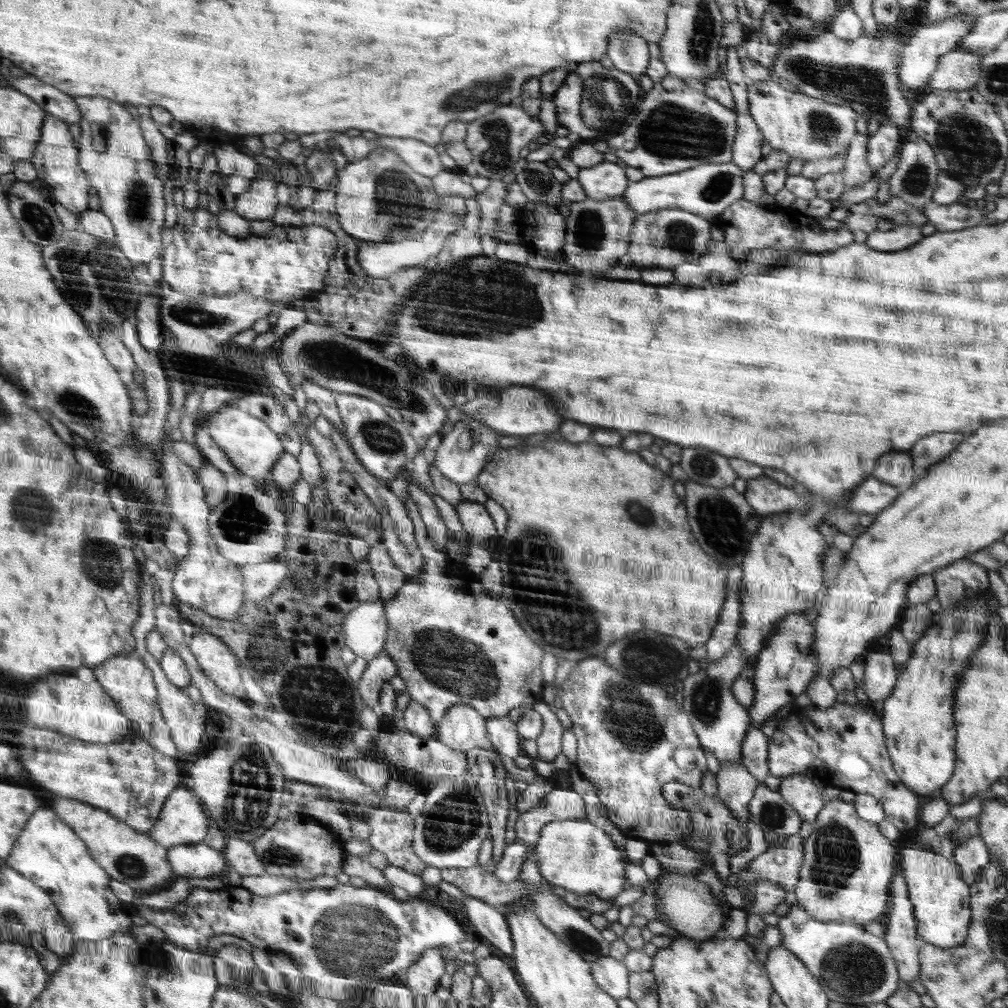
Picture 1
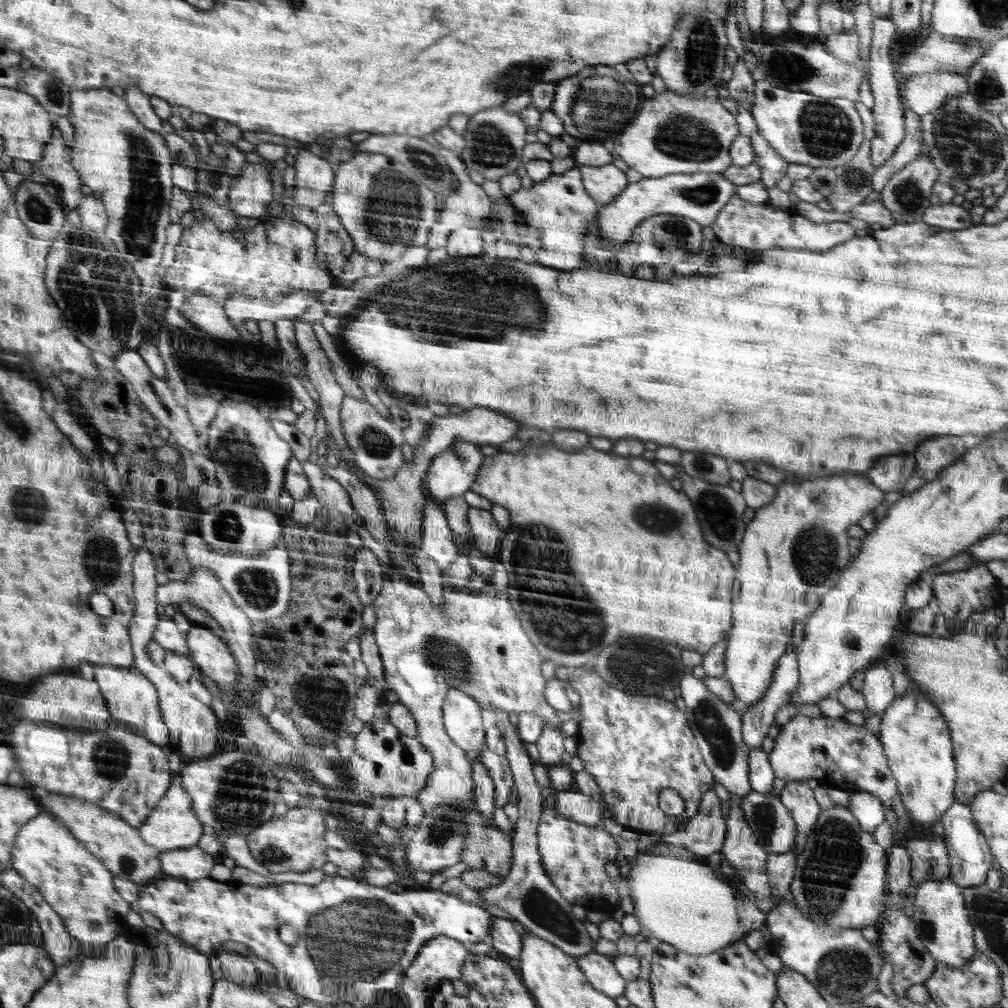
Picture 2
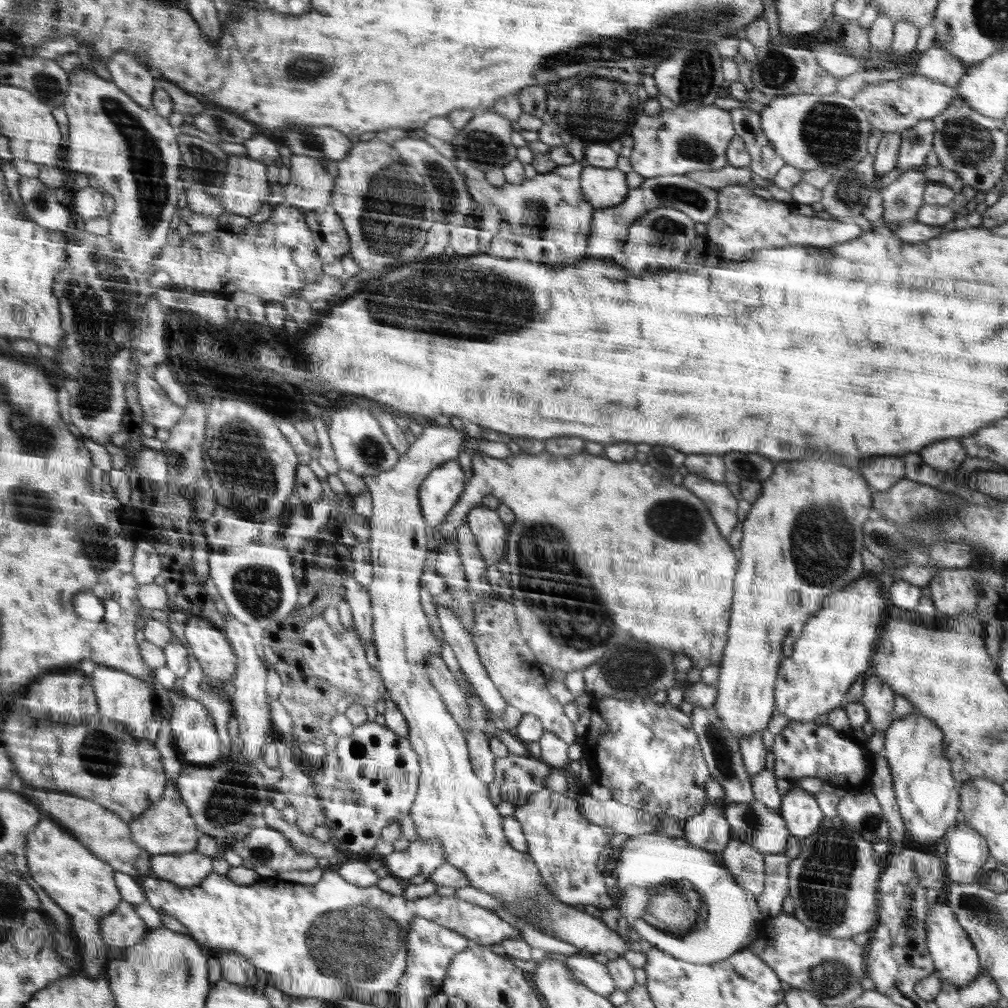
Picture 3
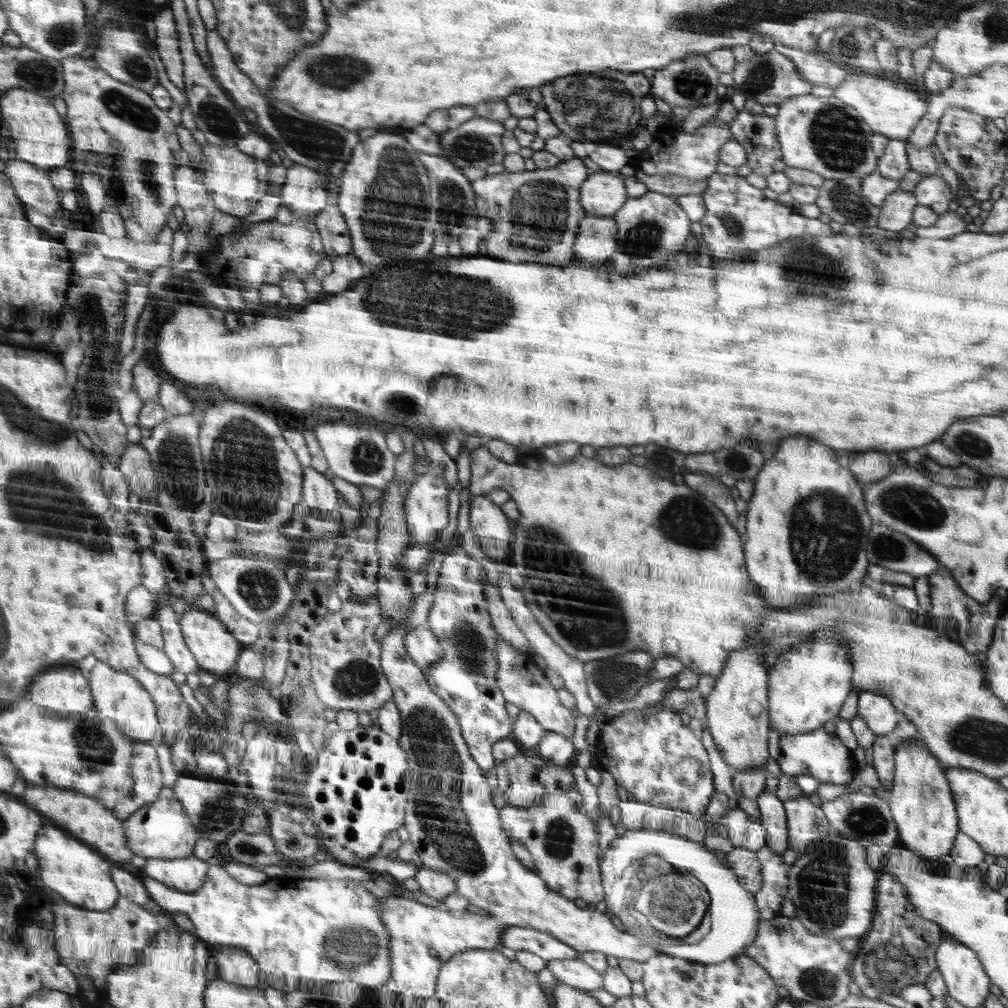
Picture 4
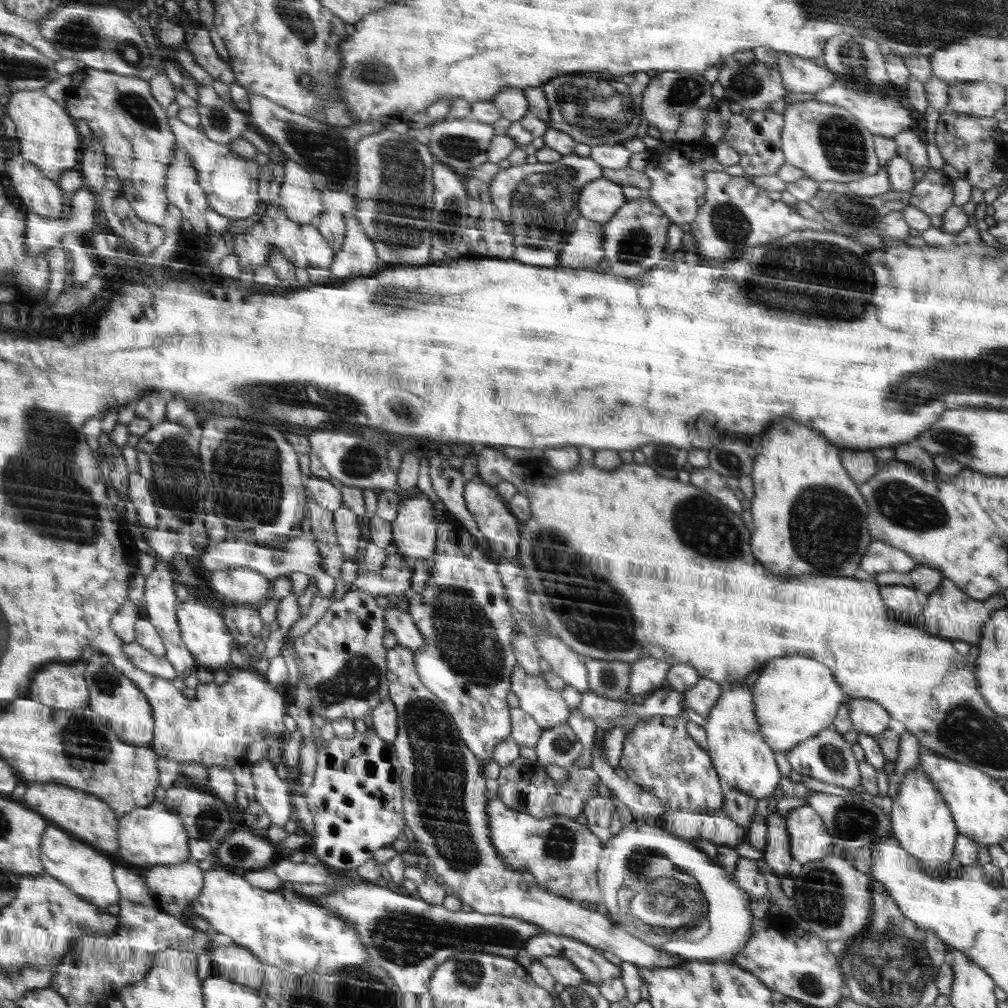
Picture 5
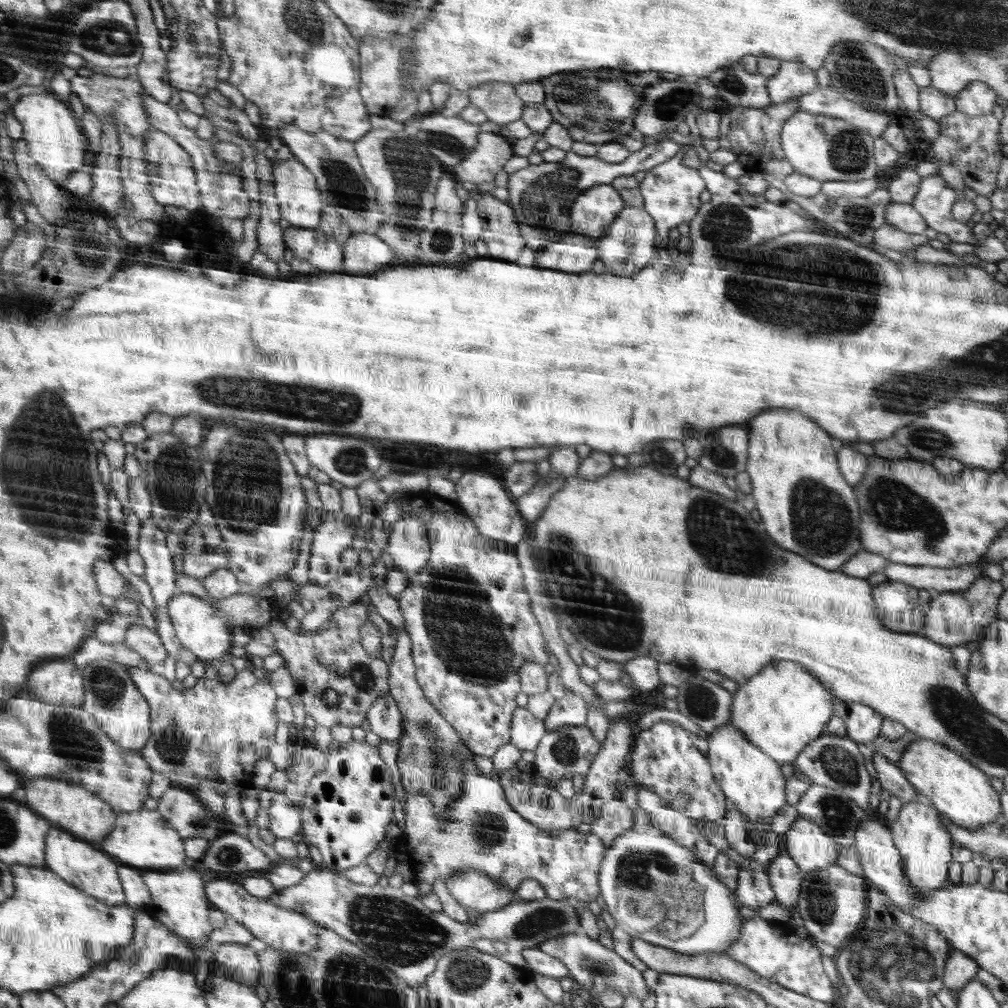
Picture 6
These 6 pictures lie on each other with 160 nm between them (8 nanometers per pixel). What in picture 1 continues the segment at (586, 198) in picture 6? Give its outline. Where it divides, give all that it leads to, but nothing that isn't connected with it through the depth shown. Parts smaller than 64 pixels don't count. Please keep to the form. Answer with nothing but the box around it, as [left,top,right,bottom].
[577,161,629,200]

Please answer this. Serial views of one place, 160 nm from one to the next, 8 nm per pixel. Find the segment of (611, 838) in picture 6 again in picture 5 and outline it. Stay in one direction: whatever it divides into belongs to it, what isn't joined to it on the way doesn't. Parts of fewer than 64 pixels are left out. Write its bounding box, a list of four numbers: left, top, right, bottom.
[583,795,624,842]

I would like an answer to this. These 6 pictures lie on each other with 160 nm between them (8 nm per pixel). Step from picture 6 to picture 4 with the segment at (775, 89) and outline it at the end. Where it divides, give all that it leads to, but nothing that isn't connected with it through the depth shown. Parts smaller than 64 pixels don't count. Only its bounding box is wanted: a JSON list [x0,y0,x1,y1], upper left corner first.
[774,42,851,88]

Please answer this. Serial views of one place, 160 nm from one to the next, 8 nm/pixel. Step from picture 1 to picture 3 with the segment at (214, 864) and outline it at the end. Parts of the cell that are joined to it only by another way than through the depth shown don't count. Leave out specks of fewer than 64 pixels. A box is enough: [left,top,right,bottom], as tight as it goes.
[153,851,212,886]

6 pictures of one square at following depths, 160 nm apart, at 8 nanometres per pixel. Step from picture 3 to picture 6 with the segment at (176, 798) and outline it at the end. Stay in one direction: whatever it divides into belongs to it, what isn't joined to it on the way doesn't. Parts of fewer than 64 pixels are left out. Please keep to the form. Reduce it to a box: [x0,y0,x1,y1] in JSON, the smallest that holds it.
[100,808,186,868]

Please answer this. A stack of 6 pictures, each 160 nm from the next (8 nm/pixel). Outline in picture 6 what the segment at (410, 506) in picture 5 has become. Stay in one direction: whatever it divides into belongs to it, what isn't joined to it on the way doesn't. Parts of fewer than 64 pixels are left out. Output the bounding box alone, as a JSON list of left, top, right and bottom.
[386,516,431,577]

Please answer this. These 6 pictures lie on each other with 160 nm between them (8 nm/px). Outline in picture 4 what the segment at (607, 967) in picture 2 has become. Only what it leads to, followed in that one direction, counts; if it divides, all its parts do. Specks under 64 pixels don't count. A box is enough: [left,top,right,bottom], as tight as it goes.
[547,959,603,991]

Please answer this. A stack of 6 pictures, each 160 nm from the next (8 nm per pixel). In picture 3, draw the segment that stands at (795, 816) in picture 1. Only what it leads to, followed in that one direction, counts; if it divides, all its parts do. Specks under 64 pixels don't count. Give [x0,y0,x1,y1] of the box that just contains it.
[729,801,790,855]

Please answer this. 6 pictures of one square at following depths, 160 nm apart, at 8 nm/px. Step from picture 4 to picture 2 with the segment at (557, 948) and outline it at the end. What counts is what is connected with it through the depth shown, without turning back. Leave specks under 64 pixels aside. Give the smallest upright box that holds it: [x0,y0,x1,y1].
[129,875,493,1006]

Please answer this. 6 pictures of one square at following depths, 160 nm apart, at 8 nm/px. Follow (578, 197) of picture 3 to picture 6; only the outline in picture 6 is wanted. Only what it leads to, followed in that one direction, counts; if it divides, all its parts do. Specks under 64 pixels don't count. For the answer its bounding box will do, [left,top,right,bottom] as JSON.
[507,139,679,252]

